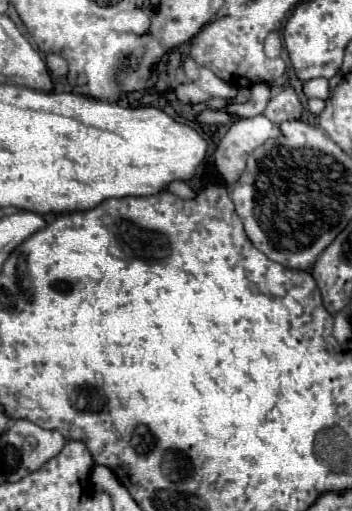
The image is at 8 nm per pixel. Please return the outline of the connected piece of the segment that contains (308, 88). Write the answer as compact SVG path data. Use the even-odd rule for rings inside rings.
M327 78L307 80L303 90L305 90L307 98L323 98L323 100L327 100L329 98L329 80Z

